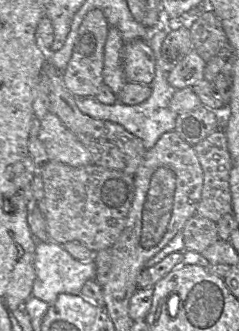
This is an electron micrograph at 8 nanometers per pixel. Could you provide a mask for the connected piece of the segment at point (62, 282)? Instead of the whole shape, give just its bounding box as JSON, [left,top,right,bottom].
[32,241,96,305]

